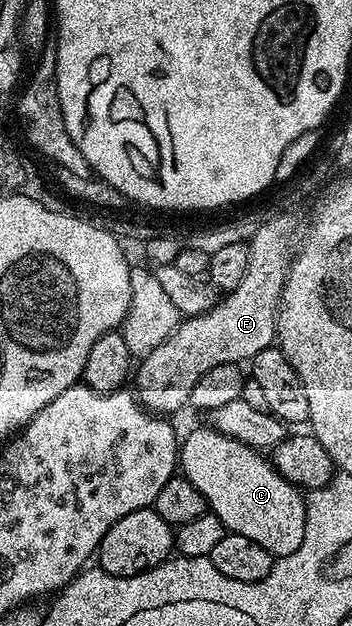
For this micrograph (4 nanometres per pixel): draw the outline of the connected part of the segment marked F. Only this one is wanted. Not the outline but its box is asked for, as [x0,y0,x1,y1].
[132,215,292,415]

